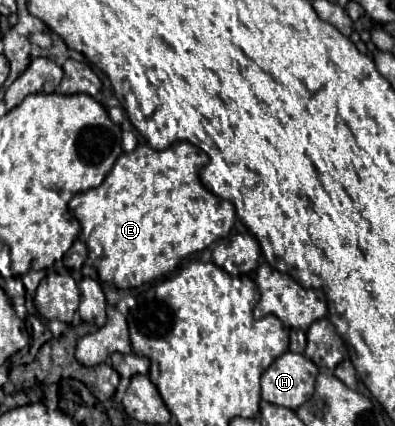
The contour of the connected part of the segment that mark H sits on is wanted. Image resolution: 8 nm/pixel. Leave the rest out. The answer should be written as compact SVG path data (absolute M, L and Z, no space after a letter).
M286 351L262 373L262 399L298 409L312 397L316 375L318 367L306 355Z

